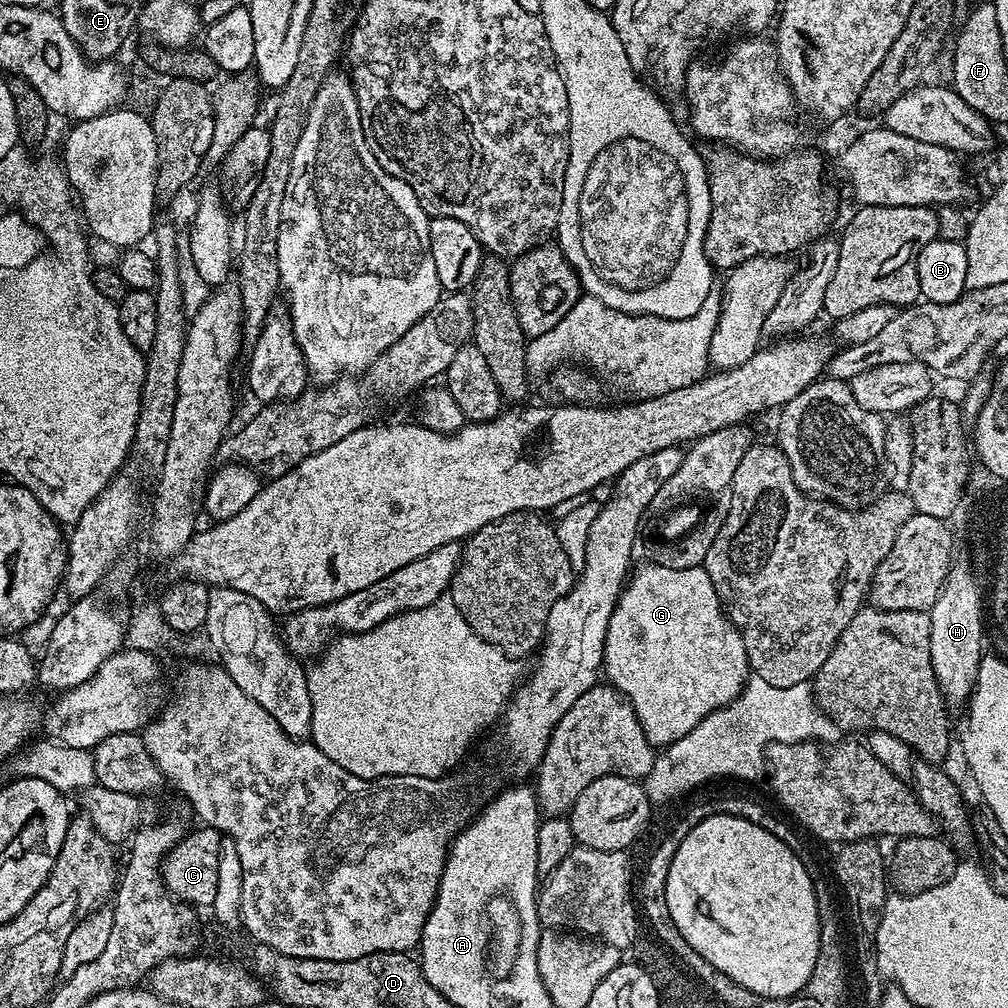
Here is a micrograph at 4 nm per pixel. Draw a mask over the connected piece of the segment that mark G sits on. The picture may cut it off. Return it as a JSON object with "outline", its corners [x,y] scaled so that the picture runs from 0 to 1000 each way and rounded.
{"outline":[[[636,559],[624,570],[609,609],[605,609],[605,621],[601,621],[597,667],[602,678],[625,696],[641,732],[649,740],[662,740],[685,728],[696,712],[729,694],[739,681],[742,666],[734,626],[722,616],[699,563],[663,565]]]}

